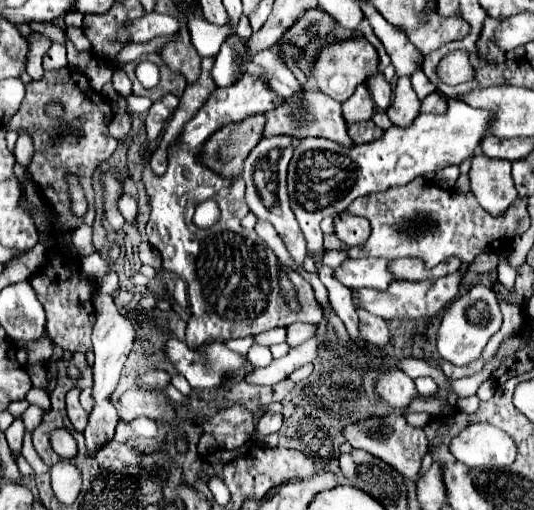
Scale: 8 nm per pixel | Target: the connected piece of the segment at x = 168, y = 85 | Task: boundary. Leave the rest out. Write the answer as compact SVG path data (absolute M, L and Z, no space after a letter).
M149 54L147 60L151 60L153 64L157 64L157 66L159 66L159 72L161 72L161 80L159 80L159 84L157 84L155 88L143 88L143 86L141 86L141 82L139 82L137 76L135 76L135 66L137 66L137 62L131 62L131 66L123 66L123 70L127 72L127 76L129 76L131 82L133 82L135 94L137 94L137 96L147 96L147 98L151 98L153 102L161 100L161 98L167 96L167 94L181 96L183 90L185 90L185 80L183 80L183 76L173 74L173 72L163 64L163 60L161 60L157 54Z

